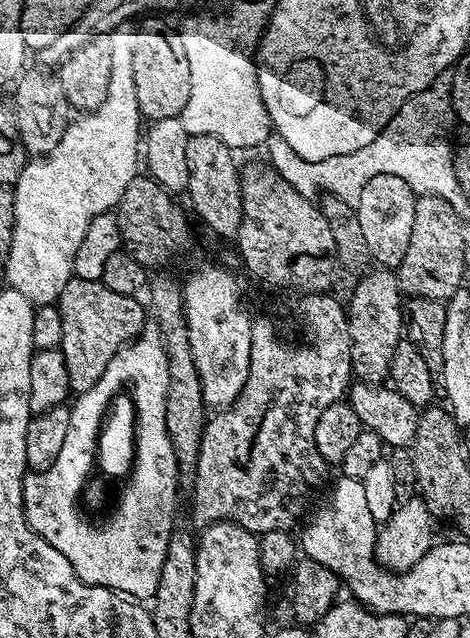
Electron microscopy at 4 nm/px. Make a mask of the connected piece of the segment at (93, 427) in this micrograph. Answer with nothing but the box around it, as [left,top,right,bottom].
[24,335,178,602]

